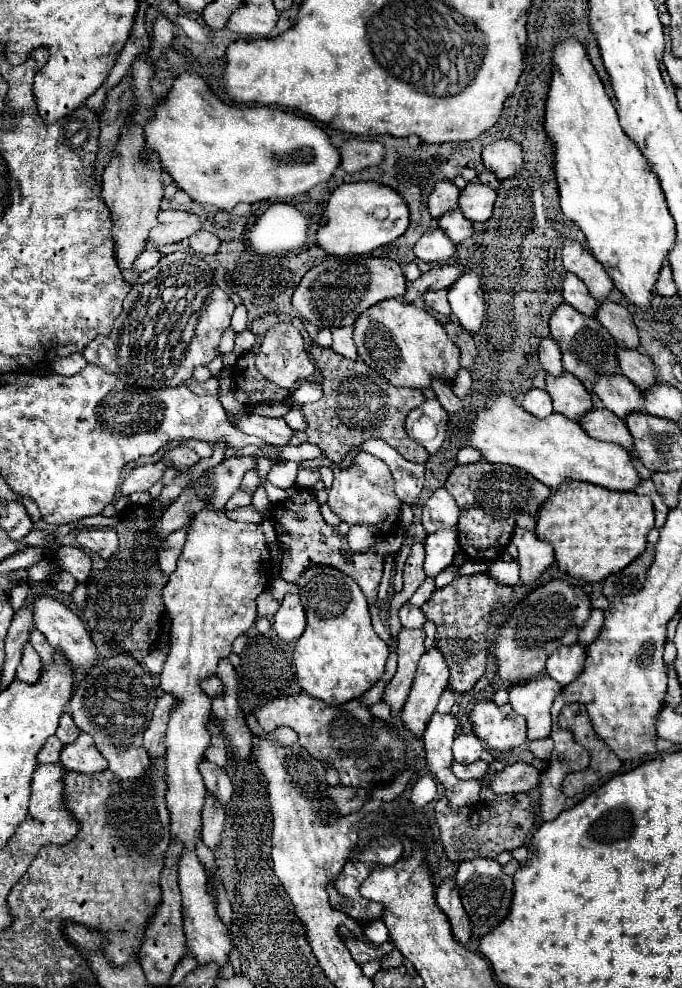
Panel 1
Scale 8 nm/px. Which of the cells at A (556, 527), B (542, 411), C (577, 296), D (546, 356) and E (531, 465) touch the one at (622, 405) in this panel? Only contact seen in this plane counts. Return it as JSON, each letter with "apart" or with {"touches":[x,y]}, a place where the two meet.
{"A":"apart","B":"apart","C":"apart","D":"apart","E":"apart"}

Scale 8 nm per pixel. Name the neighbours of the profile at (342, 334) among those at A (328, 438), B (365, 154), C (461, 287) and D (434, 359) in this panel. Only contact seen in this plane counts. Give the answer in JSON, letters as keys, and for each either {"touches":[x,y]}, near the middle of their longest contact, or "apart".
{"A":{"touches":[343,355]},"B":"apart","C":"apart","D":{"touches":[355,342]}}

